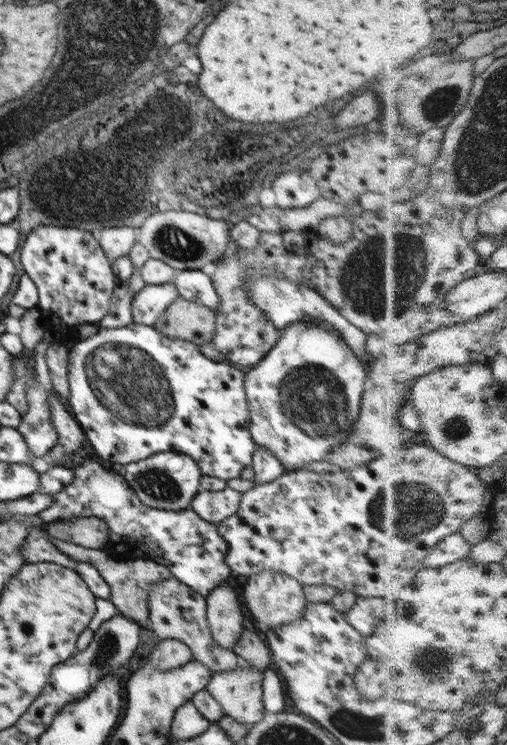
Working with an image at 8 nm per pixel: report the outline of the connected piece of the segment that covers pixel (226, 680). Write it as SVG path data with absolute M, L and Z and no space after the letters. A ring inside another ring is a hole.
M241 661L234 670L214 673L206 690L222 706L225 716L250 729L265 713L262 679L264 671Z

